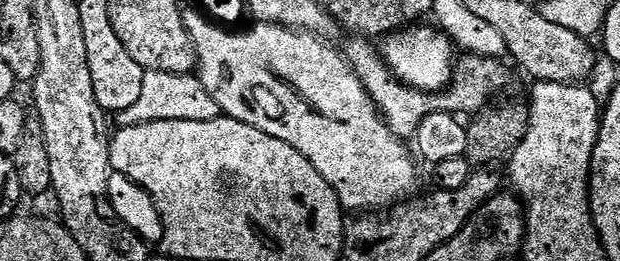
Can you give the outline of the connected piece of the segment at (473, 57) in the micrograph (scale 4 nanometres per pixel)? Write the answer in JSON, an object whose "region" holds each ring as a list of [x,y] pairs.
{"region":[[[360,36],[354,37],[353,42],[343,46],[343,53],[349,59],[349,65],[359,76],[363,88],[373,98],[373,103],[391,132],[395,132],[398,138],[409,140],[414,137],[423,124],[423,120],[428,114],[434,114],[437,110],[444,110],[447,114],[458,116],[476,115],[494,101],[496,94],[501,94],[509,86],[509,70],[500,58],[480,58],[478,54],[465,54],[456,63],[453,71],[453,80],[448,87],[440,92],[426,92],[417,90],[414,86],[409,86],[405,82],[400,82],[397,77],[389,71],[388,64],[385,63],[382,51],[377,50],[372,41]]]}

